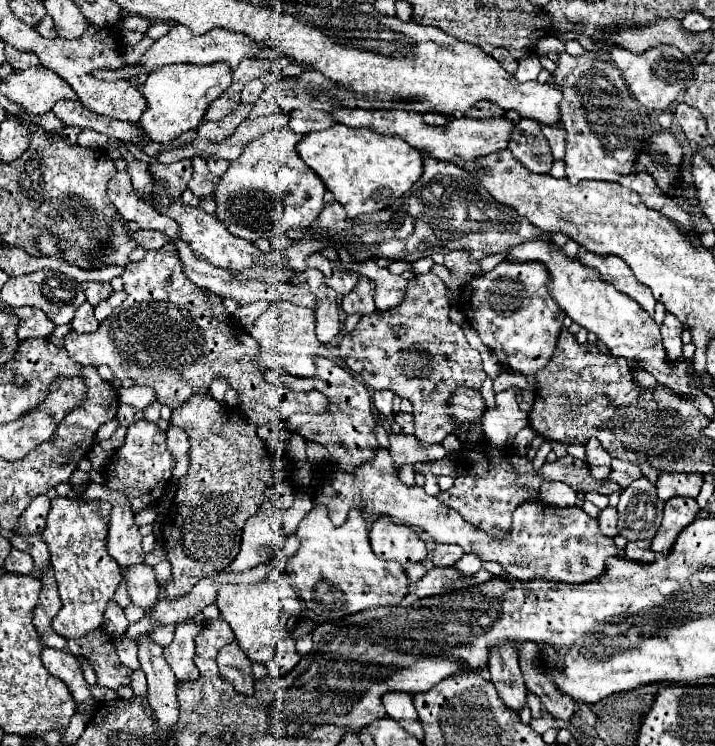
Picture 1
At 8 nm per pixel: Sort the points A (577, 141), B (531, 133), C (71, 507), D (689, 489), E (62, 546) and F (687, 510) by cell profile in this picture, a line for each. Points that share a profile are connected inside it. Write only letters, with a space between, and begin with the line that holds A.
A
B
C E
D
F

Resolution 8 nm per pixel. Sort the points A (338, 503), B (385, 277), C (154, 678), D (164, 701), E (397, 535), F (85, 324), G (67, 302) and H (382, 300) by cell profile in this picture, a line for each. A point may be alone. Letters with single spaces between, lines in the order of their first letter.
A
B H
C D
E
F
G

